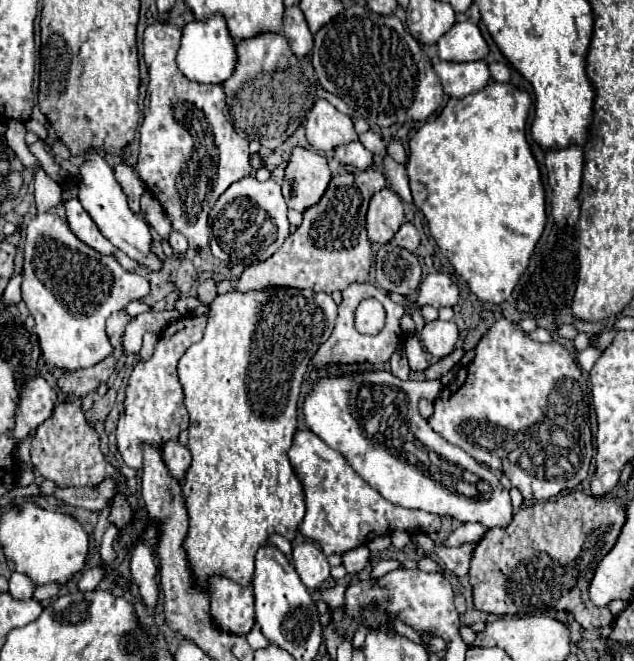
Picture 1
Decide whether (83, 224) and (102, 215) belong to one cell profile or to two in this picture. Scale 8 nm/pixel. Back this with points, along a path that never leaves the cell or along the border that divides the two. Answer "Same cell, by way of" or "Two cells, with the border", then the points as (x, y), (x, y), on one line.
Two cells, with the border (78, 197), (81, 205), (89, 213), (99, 231), (115, 247), (121, 249), (123, 253), (126, 253), (138, 264)

